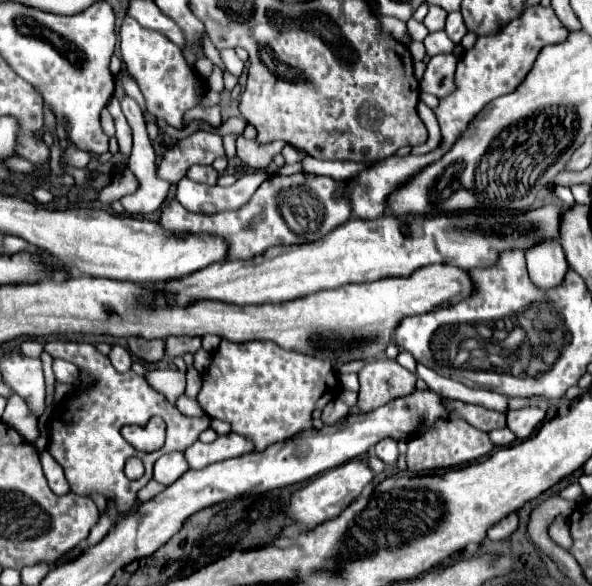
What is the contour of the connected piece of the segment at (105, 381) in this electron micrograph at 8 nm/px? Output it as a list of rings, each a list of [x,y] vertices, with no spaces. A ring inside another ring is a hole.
[[[52,340],[44,346],[44,350],[52,358],[62,358],[72,364],[76,364],[80,370],[86,370],[94,376],[94,386],[80,390],[78,394],[66,398],[54,408],[52,424],[50,424],[50,444],[48,452],[58,460],[58,464],[64,468],[66,480],[74,494],[90,494],[100,492],[106,498],[112,498],[120,510],[120,514],[130,512],[136,506],[136,492],[146,486],[152,478],[152,466],[154,462],[168,452],[184,452],[188,446],[192,446],[200,432],[210,428],[212,418],[210,416],[184,416],[176,406],[166,402],[166,398],[152,390],[148,382],[134,374],[132,370],[120,374],[110,364],[110,360],[100,354],[92,344],[86,342],[72,342],[72,340]],[[152,416],[162,416],[168,426],[166,444],[152,452],[136,452],[120,434],[120,428],[124,424],[136,424],[136,422],[148,422]],[[128,458],[140,458],[144,462],[144,476],[140,480],[128,480],[124,476],[124,464]]]

